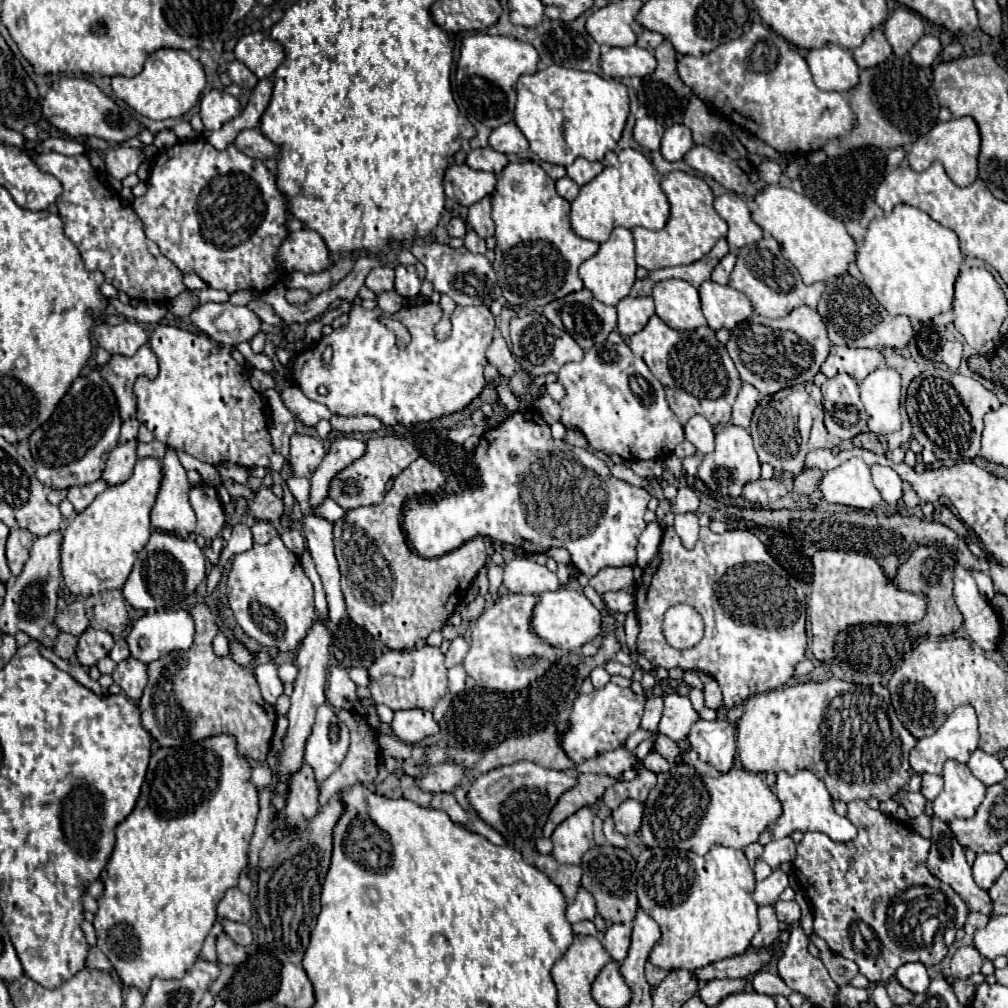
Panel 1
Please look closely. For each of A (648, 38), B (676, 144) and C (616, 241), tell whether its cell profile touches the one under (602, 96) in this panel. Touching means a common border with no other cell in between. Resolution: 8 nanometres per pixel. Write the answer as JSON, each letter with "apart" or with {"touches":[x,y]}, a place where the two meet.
{"A":"apart","B":"apart","C":"apart"}

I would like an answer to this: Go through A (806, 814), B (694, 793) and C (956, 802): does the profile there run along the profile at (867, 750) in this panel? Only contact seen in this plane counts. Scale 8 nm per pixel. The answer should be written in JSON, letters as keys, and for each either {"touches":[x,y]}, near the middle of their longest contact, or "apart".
{"A":{"touches":[812,773]},"B":{"touches":[748,770]},"C":"apart"}

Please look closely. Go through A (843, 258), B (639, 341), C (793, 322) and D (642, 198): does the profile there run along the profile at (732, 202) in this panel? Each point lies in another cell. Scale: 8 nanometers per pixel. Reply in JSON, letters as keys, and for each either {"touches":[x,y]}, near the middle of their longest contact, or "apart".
{"A":{"touches":[754,221]},"B":"apart","C":"apart","D":"apart"}

